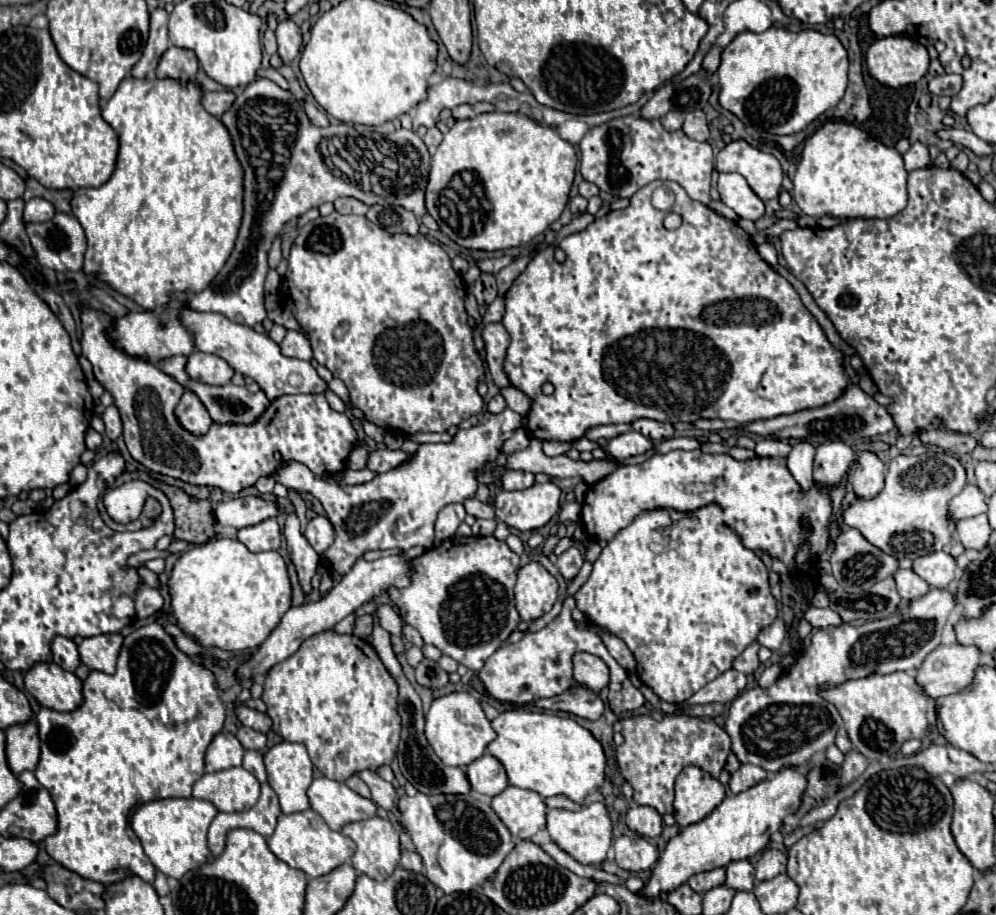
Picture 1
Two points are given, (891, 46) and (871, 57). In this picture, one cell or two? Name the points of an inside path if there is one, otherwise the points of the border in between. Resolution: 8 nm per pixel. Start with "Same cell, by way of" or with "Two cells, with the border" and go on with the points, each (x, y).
Same cell, by way of (879, 47)

